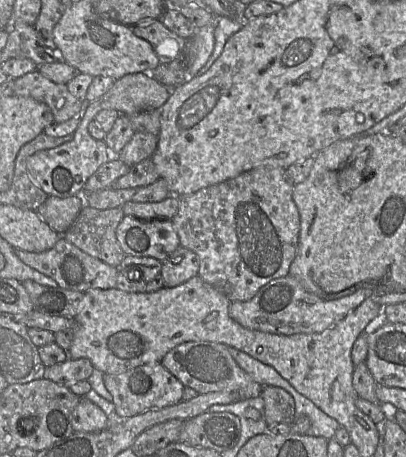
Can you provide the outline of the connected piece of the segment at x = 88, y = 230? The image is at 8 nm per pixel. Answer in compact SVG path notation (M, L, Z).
M85 205L74 223L62 236L88 255L119 268L126 254L117 240L116 229L124 216L122 207L100 210Z

